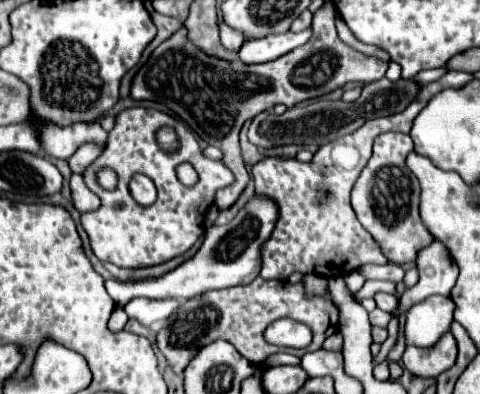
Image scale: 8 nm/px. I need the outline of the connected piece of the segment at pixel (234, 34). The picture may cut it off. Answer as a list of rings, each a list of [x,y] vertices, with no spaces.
[[[223,20],[219,22],[219,30],[221,30],[221,42],[227,50],[239,50],[241,44],[245,42],[243,40],[243,34],[239,34],[237,30],[233,30],[231,26],[227,26]]]

